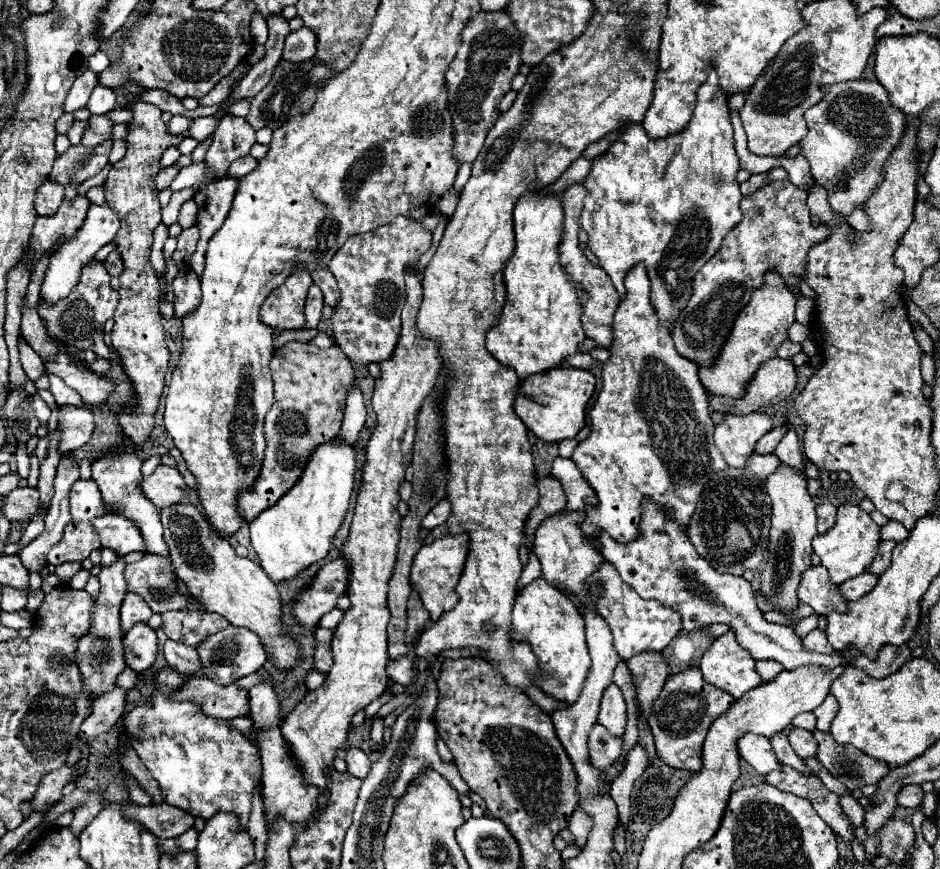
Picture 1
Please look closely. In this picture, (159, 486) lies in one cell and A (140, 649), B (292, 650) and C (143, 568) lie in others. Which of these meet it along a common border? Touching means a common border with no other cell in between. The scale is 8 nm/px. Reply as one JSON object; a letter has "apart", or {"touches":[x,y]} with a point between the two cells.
{"A":"apart","B":{"touches":[169,506]},"C":"apart"}

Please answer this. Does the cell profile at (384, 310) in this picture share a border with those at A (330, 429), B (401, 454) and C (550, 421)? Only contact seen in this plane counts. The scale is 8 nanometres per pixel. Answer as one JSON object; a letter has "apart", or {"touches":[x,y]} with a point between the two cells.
{"A":{"touches":[343,352]},"B":{"touches":[400,312]},"C":"apart"}

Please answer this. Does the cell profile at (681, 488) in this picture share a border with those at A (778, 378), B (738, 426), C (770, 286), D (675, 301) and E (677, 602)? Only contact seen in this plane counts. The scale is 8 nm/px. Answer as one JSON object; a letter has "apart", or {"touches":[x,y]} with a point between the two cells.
{"A":{"touches":[709,403]},"B":{"touches":[718,448]},"C":{"touches":[701,382]},"D":{"touches":[649,294]},"E":{"touches":[640,524]}}

